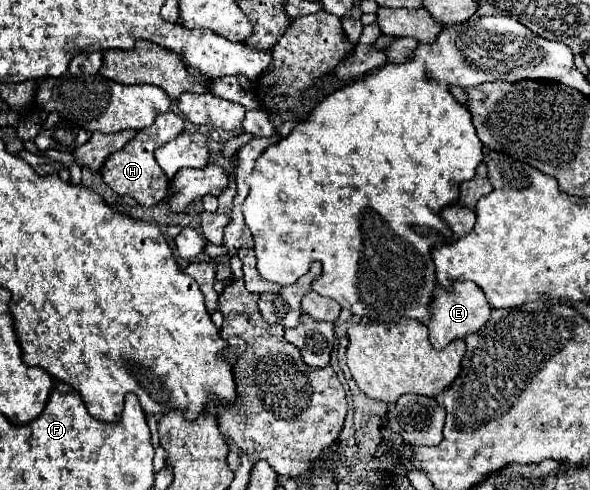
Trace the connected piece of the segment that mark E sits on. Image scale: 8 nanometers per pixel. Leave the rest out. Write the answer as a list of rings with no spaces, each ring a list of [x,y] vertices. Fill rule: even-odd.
[[[466,281],[454,283],[454,291],[444,291],[438,287],[438,291],[434,291],[434,307],[430,307],[430,313],[432,319],[430,323],[426,323],[426,327],[430,329],[430,341],[434,349],[444,349],[456,339],[464,339],[470,333],[478,333],[490,319],[492,307],[488,305],[484,291],[478,285]]]

